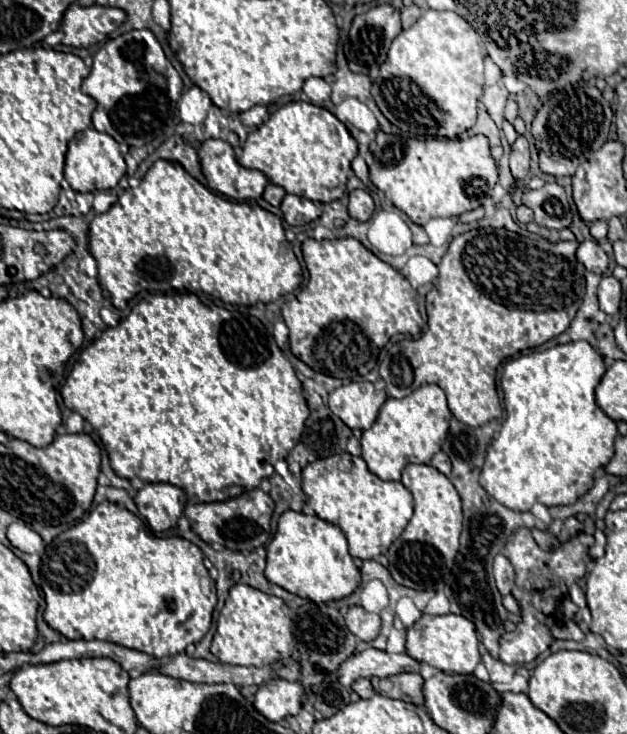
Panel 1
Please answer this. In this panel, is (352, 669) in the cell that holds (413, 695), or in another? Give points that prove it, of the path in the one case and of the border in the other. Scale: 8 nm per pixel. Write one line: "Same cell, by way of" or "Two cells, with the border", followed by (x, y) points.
Two cells, with the border (370, 678), (392, 677), (393, 675), (398, 675), (399, 673), (404, 672), (419, 673)

